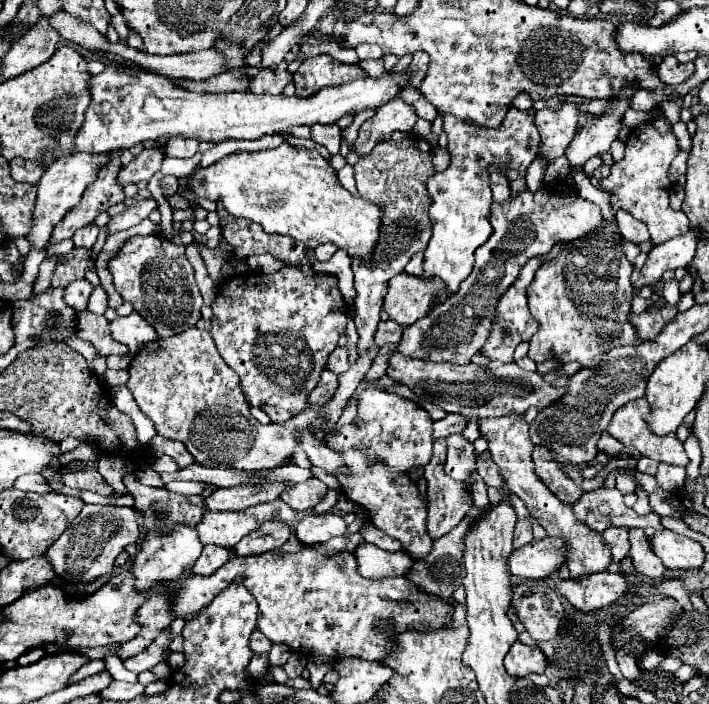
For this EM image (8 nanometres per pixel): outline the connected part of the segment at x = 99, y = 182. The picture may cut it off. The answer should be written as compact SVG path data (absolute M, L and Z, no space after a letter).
M120 150L112 152L112 160L100 170L96 182L92 182L92 186L88 186L88 190L84 192L82 200L78 202L78 206L74 206L56 226L52 232L52 238L46 246L52 248L58 242L72 238L72 234L80 228L80 226L88 226L88 222L92 222L100 212L104 212L106 208L110 208L112 204L124 202L124 192L122 188L116 184L116 176L120 170Z

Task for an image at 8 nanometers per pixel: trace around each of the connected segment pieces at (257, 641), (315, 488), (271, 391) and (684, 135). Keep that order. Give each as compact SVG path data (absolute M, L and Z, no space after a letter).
M256 628L250 636L250 648L256 652L256 654L268 654L270 652L270 646L272 642L268 642L268 638L264 638L264 634L260 634L260 630Z
M310 478L306 482L286 488L280 498L294 510L302 512L302 510L314 508L318 502L322 502L326 498L326 494L328 494L328 486L318 478Z
M282 268L274 274L246 272L246 276L234 276L220 284L212 310L210 334L224 362L240 376L248 404L262 408L276 424L284 424L308 408L308 394L320 382L326 360L338 346L340 332L346 330L346 302L340 294L338 278L306 278L298 268Z
M682 121L672 124L672 130L678 140L680 149L690 152L692 148L692 138L689 136L686 124Z

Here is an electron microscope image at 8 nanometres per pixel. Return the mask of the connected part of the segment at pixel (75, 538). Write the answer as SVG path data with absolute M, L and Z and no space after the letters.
M86 506L64 534L46 552L58 576L72 582L90 582L112 570L116 556L126 544L138 542L140 512L134 508L116 506Z

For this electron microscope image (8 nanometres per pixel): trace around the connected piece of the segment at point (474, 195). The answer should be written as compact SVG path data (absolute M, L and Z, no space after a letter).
M510 108L504 122L496 128L484 128L468 124L454 118L452 114L440 114L444 122L444 132L448 136L450 166L434 174L428 180L428 194L432 198L430 218L432 218L432 238L424 252L424 272L422 278L438 276L448 284L448 296L454 294L462 280L468 278L474 266L474 250L488 242L492 234L490 226L490 206L492 206L492 188L490 188L490 166L500 166L508 174L512 194L520 194L526 188L526 170L540 156L540 132L534 124L536 110L526 112Z

